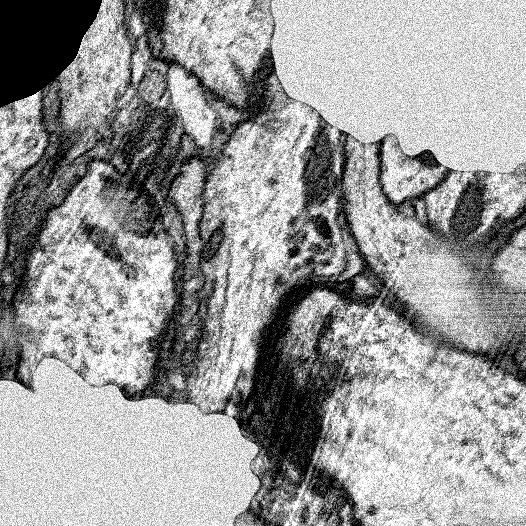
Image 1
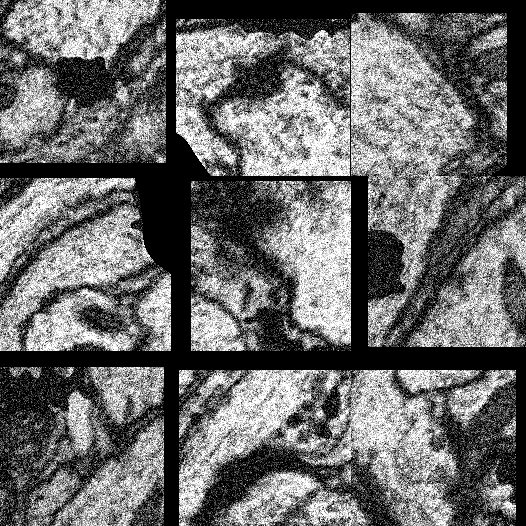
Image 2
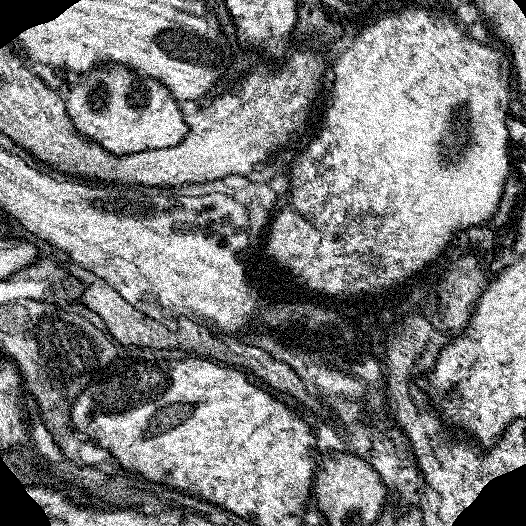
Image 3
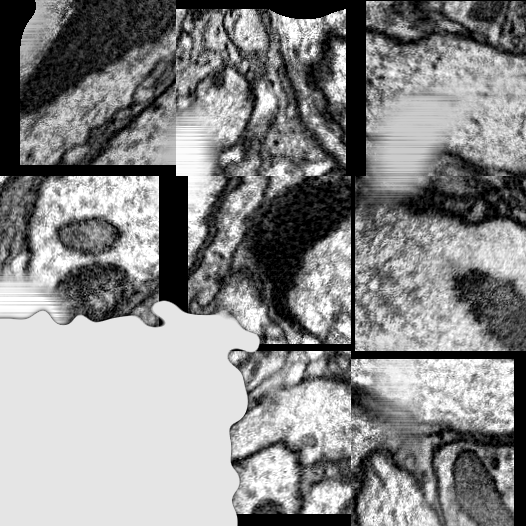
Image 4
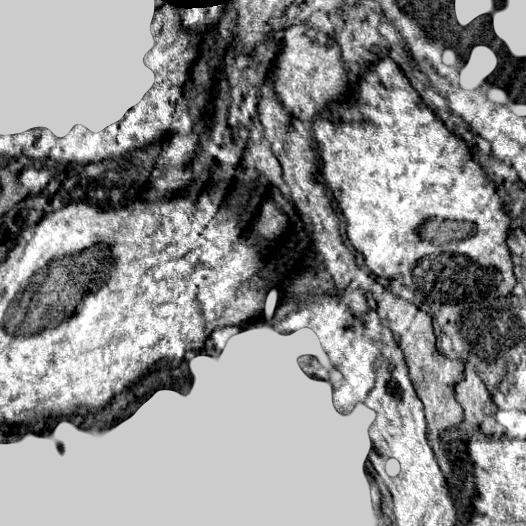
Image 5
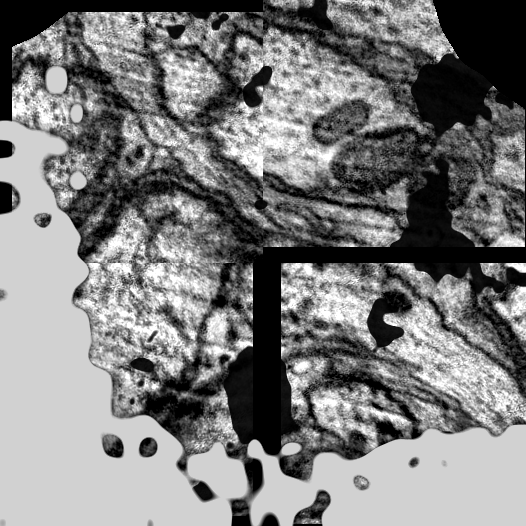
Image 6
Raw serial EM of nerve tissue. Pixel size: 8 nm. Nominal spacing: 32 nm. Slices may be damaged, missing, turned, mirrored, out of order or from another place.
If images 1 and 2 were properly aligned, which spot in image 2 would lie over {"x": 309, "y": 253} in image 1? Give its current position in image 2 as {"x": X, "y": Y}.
{"x": 307, "y": 427}

